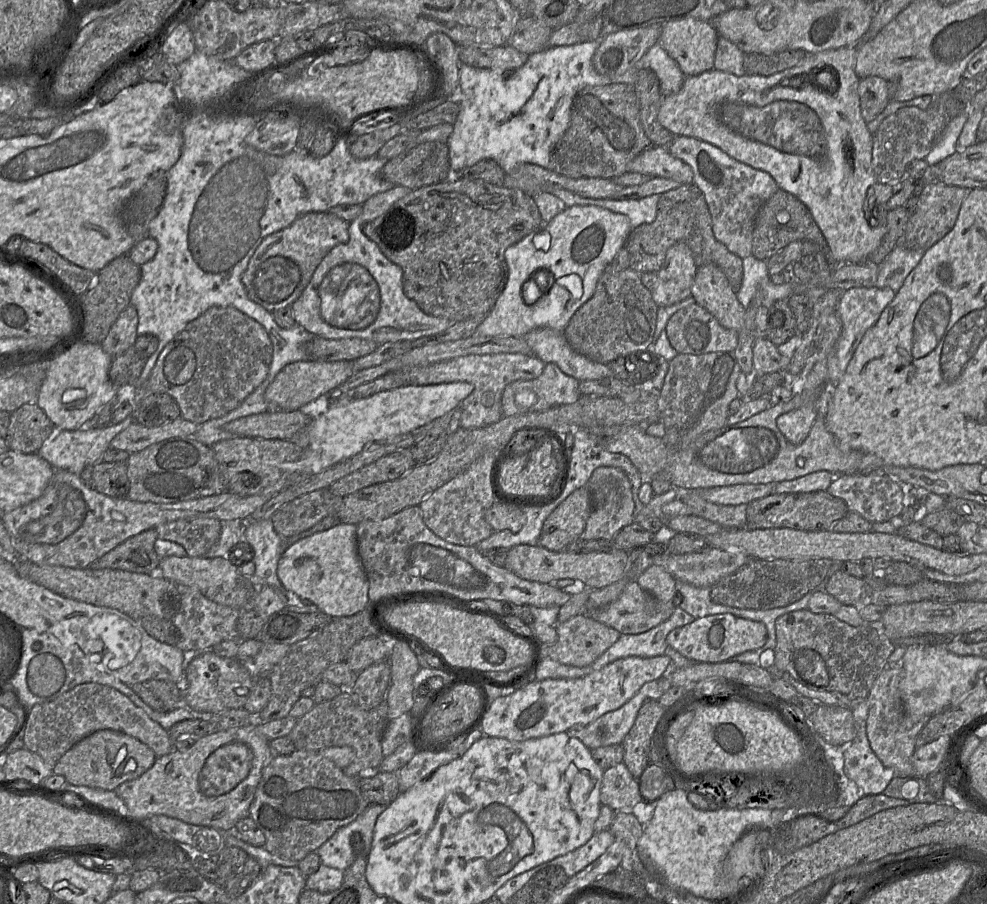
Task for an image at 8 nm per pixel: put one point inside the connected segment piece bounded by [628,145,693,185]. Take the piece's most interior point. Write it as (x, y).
(656, 161)

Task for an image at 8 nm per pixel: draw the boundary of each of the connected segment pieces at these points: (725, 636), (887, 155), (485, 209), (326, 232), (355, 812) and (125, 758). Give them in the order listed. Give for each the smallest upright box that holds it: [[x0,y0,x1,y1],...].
[[667,613,767,663],[872,91,964,183],[363,177,544,322],[242,211,349,312],[249,749,370,861],[53,730,156,790]]

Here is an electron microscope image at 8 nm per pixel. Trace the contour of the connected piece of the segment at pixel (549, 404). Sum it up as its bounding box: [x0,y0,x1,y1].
[502,363,581,417]

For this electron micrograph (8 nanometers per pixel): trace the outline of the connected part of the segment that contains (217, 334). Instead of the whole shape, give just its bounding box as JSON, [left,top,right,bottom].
[144,306,272,425]

